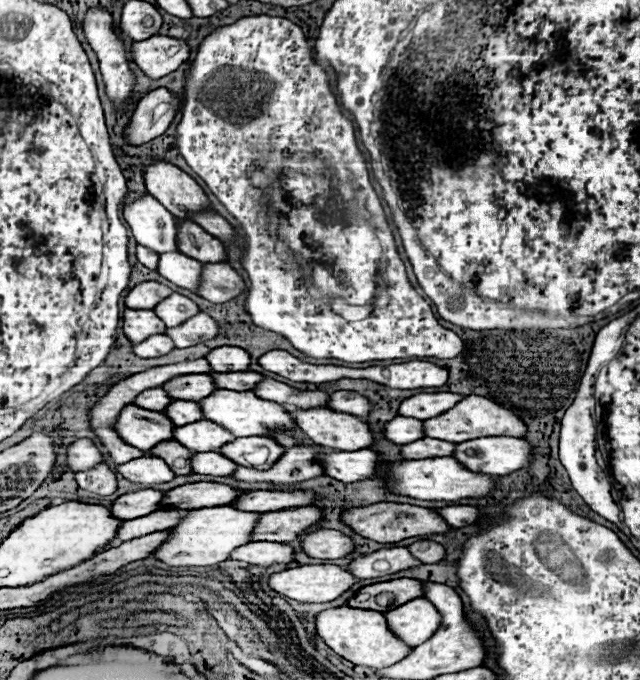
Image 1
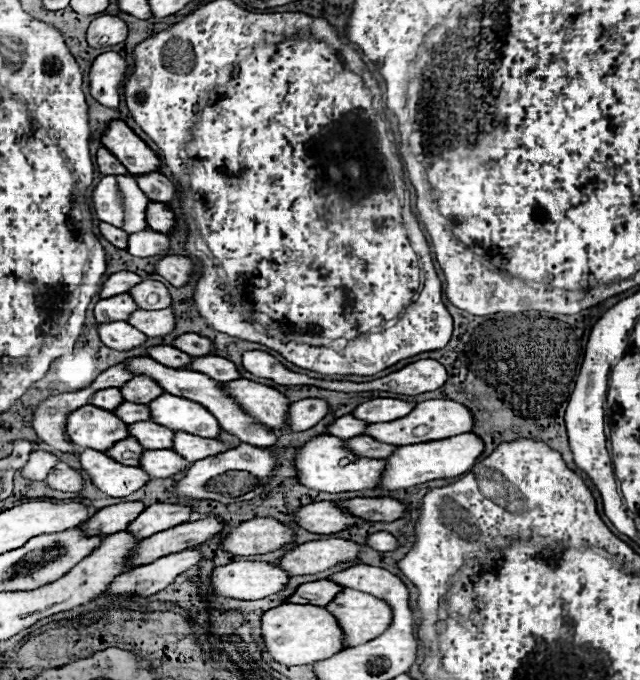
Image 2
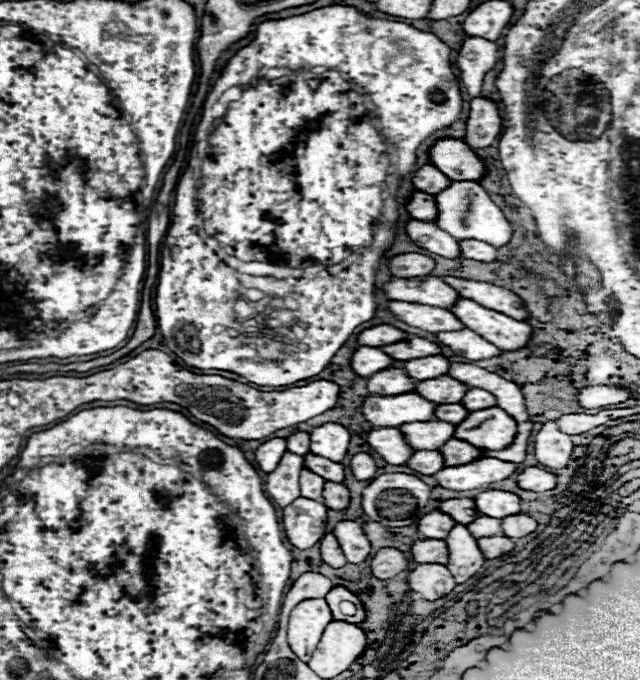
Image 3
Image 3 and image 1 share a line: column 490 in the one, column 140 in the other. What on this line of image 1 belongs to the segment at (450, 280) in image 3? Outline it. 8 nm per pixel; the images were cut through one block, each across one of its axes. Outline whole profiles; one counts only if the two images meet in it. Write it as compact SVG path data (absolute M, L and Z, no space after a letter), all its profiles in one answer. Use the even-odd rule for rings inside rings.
M142 282L130 290L126 296L126 306L128 308L138 308L138 310L154 310L162 300L166 300L172 294L172 290L160 282Z

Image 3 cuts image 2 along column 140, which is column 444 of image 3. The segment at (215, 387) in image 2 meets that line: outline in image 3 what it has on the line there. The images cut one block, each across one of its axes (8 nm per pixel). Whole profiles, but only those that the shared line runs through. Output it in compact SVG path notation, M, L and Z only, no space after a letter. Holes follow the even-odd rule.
M426 356L426 358L404 362L404 370L414 382L444 376L444 374L448 374L448 368L450 368L450 362L444 356L434 356L434 358Z

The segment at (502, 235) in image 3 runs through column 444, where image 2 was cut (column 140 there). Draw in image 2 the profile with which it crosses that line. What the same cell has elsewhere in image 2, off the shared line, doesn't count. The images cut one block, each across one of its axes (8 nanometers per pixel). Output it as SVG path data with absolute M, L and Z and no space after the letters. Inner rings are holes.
M104 176L92 192L92 200L102 222L122 228L128 234L148 228L146 208L150 200L138 190L134 176Z

